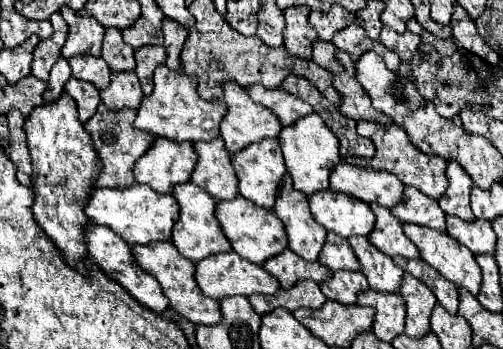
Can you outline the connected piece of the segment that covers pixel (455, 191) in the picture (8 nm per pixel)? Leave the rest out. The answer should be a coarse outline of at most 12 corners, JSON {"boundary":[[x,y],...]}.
{"boundary":[[456,161],[446,167],[448,189],[438,199],[448,215],[472,221],[472,179]]}

